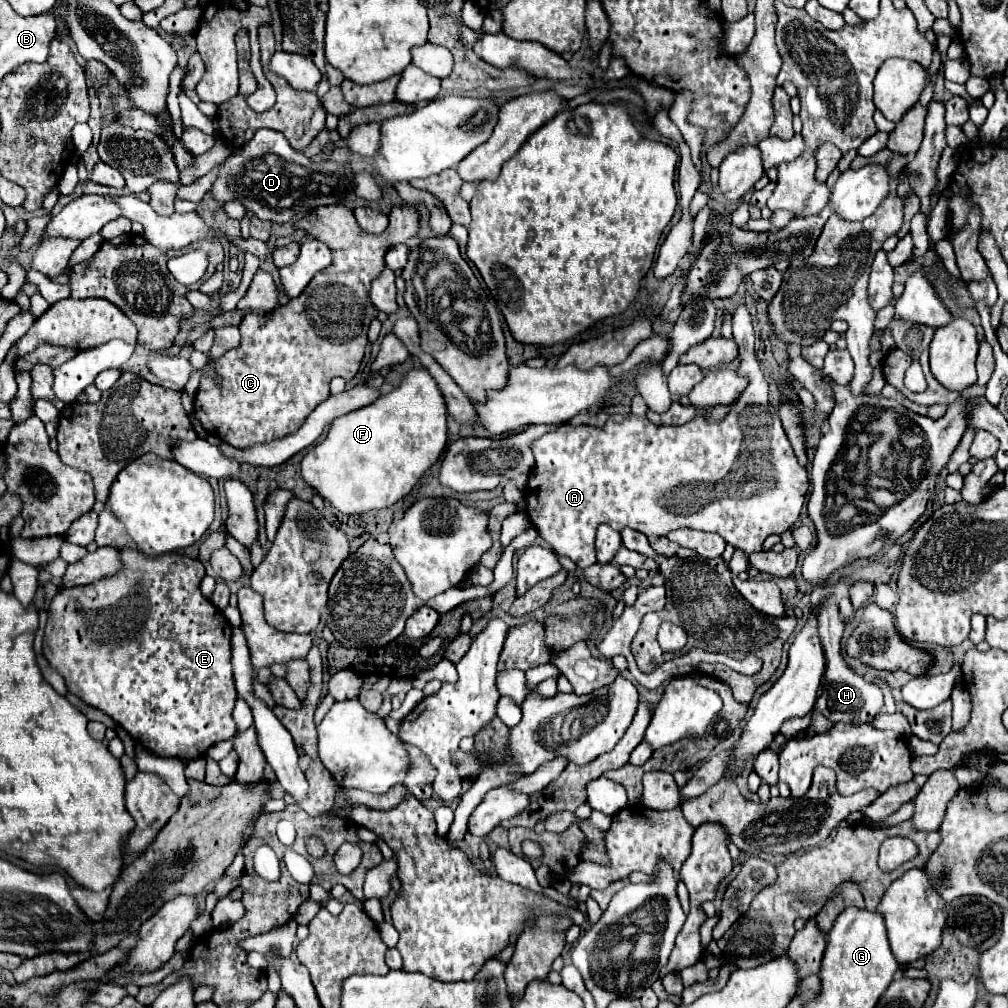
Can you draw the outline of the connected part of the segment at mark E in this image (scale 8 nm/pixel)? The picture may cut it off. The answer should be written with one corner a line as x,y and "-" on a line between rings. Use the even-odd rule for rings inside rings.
131,549
121,551
121,557
125,569
119,575
85,587
61,589
53,597
43,637
43,655
63,675
69,693
107,713
145,749
159,757
189,761
205,757
211,745
235,735
235,721
231,717
235,703
231,671
233,629
223,613
201,595
199,583
205,569
197,559
179,553
147,557

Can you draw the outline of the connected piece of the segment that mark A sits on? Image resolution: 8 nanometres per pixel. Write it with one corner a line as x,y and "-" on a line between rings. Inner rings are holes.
745,303
733,313
733,339
739,345
741,357
737,371
749,379
749,385
721,423
693,419
679,427
657,427
647,417
629,413
625,417
613,415
605,427
599,429
591,425
561,425
531,443
535,467
527,481
527,515
539,531
539,537
549,543
555,553
569,557
581,569
593,565
595,531
601,523
611,525
615,531
629,527
647,537
663,537
679,527
711,531
745,553
761,551
769,535
793,527
805,503
809,479
805,467
795,459
777,411
769,411
769,385
753,353
755,331
751,311

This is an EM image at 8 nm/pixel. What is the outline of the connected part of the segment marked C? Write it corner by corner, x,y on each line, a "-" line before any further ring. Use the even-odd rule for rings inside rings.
345,205
317,207
317,209
313,209
307,217
299,219
299,221
297,221
297,229
305,229
305,231
307,231
309,235
313,235
315,239
323,241
323,243
333,251
333,263
331,263
327,269
319,271
319,273
311,279
311,283
305,287
305,291
303,291
299,297
291,299
287,305
283,305
283,307
279,307
277,311
273,311
273,313
269,313
269,315
263,315
263,317
261,317
261,315
255,315
255,313
249,313
249,315
243,317
243,321
241,321
241,325
239,325
239,329
241,329
241,347
237,347
237,349
233,349
233,351
227,351
223,357
219,357
219,359
213,361
215,371
217,371
217,377
223,381
221,387
215,385
215,379
213,379
213,377
203,377
203,379
201,379
199,391
197,391
197,395
195,395
195,417
201,421
201,425
203,425
211,435
225,435
225,439
219,437
219,439
225,441
225,443
229,443
229,445
233,445
233,447
237,447
237,449
249,449
249,447
253,447
253,445
257,445
257,443
267,443
267,441
273,441
273,439
281,439
281,437
289,435
291,431
299,429
301,423
303,423
303,419
307,419
307,415
309,415
321,401
325,401
325,399
329,397
329,383
331,383
333,377
355,377
357,371
359,371
361,359
363,359
363,349
365,349
365,343
367,343
367,329
369,329
369,323
371,323
373,317
377,317
377,309
375,309
373,303
369,301
369,285
371,285
371,281
379,275
379,271
383,271
383,267
385,267
385,253
389,251
389,247
399,245
399,243
405,243
407,239
411,239
411,237
417,233
417,219
419,219
419,213
417,213
413,207
395,207
395,209
389,213
389,227
387,227
381,235
369,235
369,233
361,231
359,225
357,225
357,221
355,221
355,217
353,217
353,211
347,209

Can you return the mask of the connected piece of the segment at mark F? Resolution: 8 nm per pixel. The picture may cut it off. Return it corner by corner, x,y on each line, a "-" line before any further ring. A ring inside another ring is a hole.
413,367
395,391
333,421
325,441
301,461
301,475
341,513
385,509
405,497
447,445
447,403
427,367

